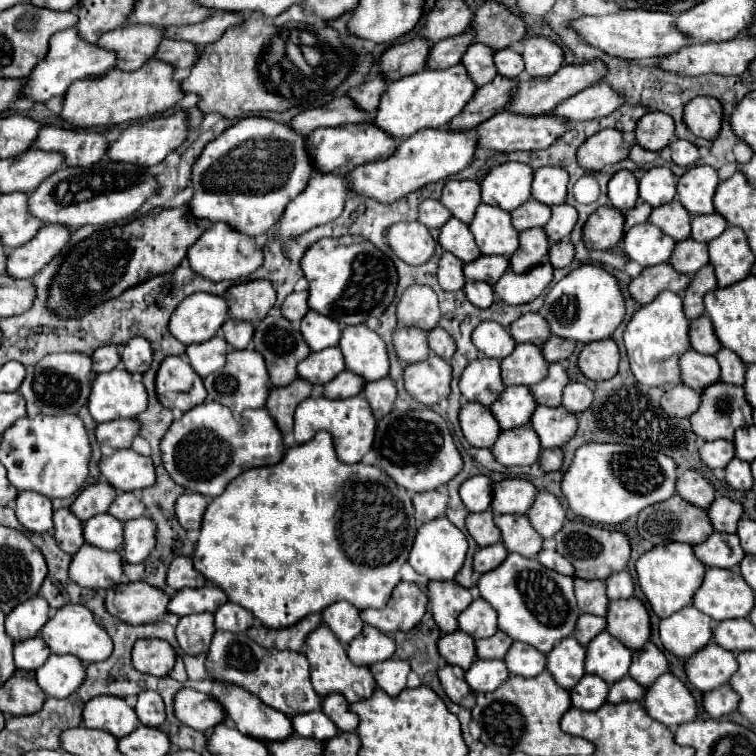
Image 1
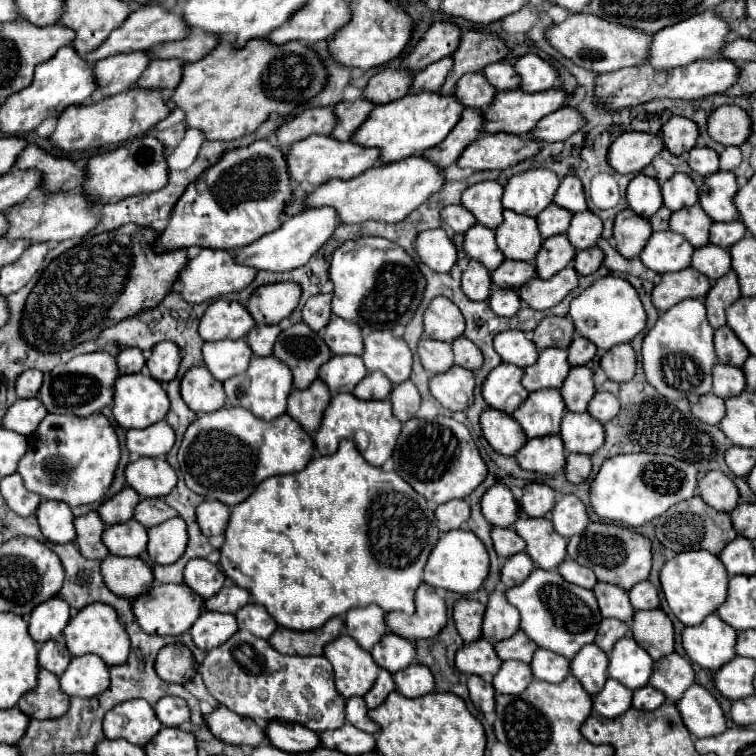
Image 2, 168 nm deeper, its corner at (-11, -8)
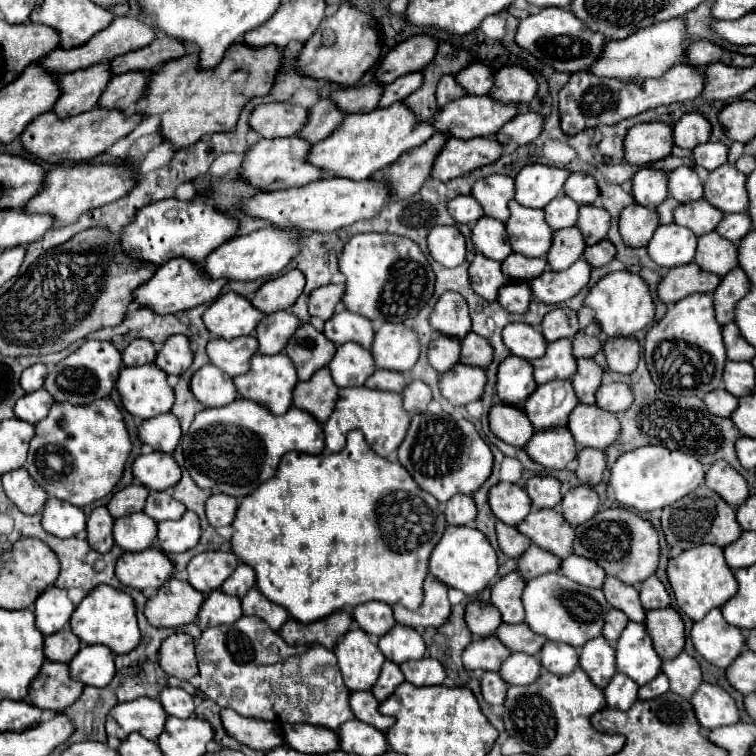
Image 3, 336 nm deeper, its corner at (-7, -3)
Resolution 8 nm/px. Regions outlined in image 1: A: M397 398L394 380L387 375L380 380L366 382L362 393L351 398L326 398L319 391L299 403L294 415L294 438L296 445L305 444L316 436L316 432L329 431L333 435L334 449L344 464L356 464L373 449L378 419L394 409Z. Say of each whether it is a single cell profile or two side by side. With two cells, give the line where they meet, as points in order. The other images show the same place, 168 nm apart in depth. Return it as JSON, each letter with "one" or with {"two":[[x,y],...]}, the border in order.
{"A":{"two":[[363,393],[372,414],[377,419]]}}

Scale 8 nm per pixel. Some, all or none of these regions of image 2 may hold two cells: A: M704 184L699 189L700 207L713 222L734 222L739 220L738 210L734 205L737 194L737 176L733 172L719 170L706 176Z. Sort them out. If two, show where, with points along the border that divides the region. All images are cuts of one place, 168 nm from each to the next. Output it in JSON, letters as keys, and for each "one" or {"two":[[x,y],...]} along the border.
{"A":"one"}

